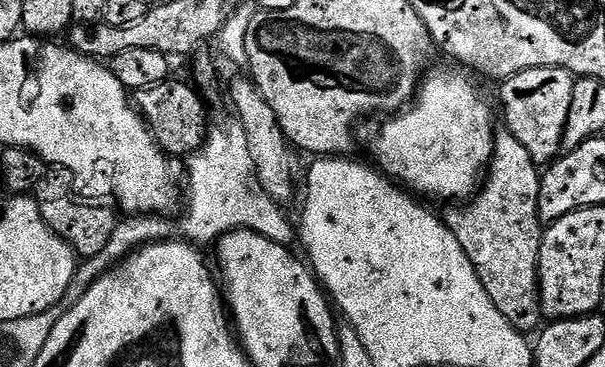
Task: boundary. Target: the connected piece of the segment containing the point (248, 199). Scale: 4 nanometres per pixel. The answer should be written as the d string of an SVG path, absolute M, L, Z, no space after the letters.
M233 120L231 124L215 123L208 129L207 139L204 145L199 147L196 152L188 155L186 159L187 172L189 174L189 208L191 210L191 218L183 220L175 220L173 216L166 215L142 215L129 216L118 221L110 237L108 244L97 254L89 259L84 259L75 271L74 280L68 290L68 297L76 299L84 293L100 277L106 274L114 265L124 261L128 254L132 253L144 245L150 245L153 242L181 240L185 239L192 245L204 248L207 244L214 245L219 238L226 235L229 231L235 229L248 229L257 232L259 235L265 236L267 239L273 240L288 248L294 247L297 234L285 216L284 210L280 203L275 202L267 194L262 194L260 198L255 197L253 187L253 175L255 174L255 166L253 158L248 148L247 134L245 128L238 120Z

